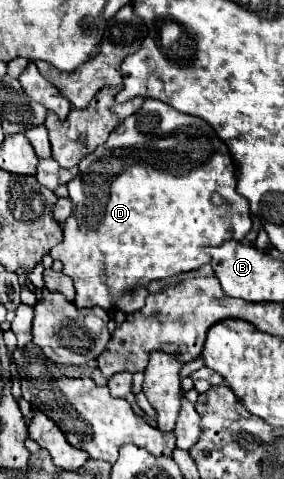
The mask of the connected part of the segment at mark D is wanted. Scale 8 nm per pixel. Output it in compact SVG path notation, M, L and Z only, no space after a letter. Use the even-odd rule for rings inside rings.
M146 98L142 108L136 114L124 118L116 126L116 130L110 132L108 140L104 144L100 144L100 148L96 148L92 154L88 154L88 156L84 156L84 160L80 160L78 170L80 170L78 176L68 184L70 200L74 204L74 210L72 210L72 216L64 222L64 240L50 250L50 256L54 260L62 262L62 266L64 266L62 272L74 280L74 286L76 286L76 302L74 304L76 304L76 308L100 306L104 310L110 310L112 304L116 302L116 298L120 298L122 294L126 294L126 292L130 292L138 286L148 286L152 280L160 280L160 278L168 278L168 276L174 276L174 274L190 272L190 270L196 270L204 264L210 264L212 258L206 252L206 248L222 244L226 240L242 242L246 238L246 234L250 232L250 228L252 228L248 200L236 192L236 184L238 184L236 164L234 164L234 158L232 158L228 146L218 138L218 134L212 130L212 126L208 122L204 122L202 118L190 116L190 114L182 114L182 112L174 110L172 106L160 102L160 100ZM216 192L226 202L224 206L214 206L212 204L212 194L216 194Z

